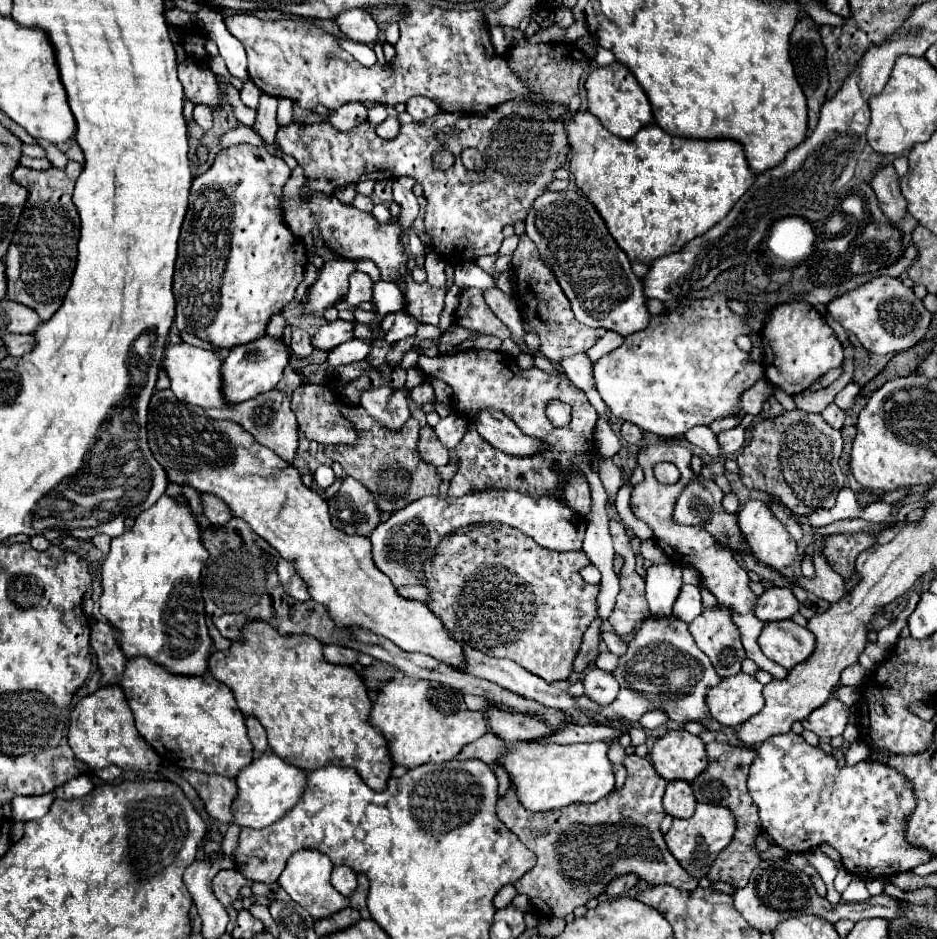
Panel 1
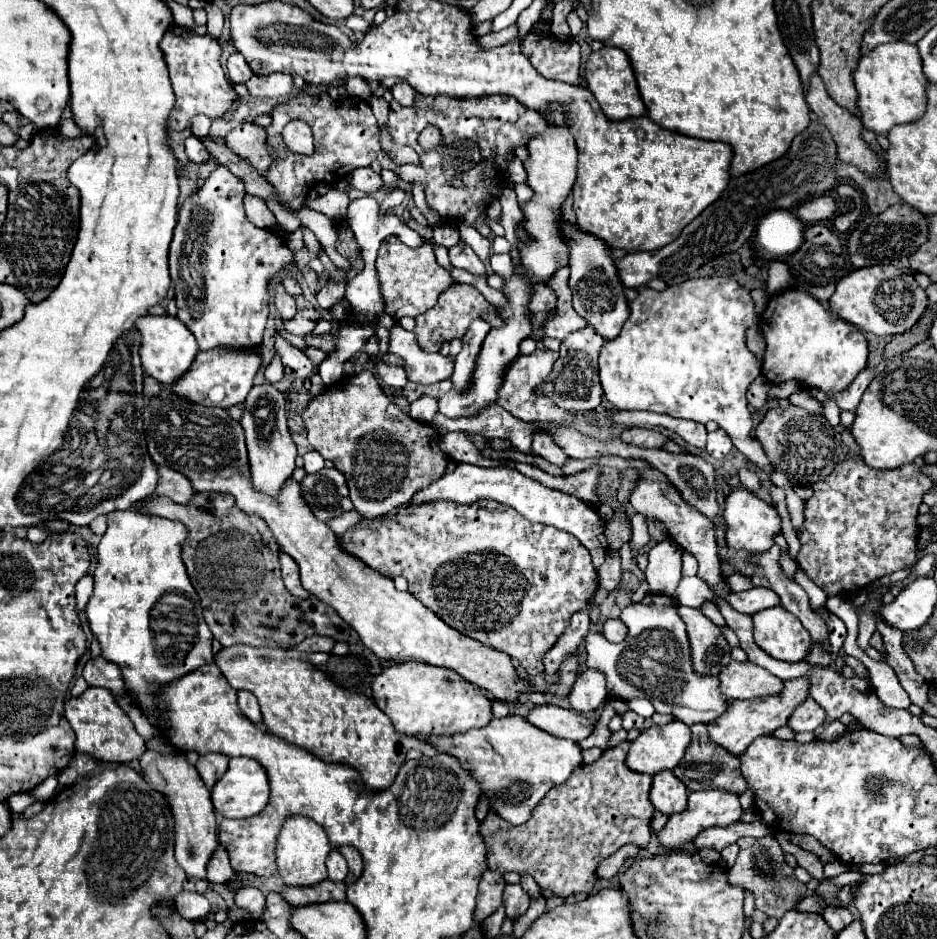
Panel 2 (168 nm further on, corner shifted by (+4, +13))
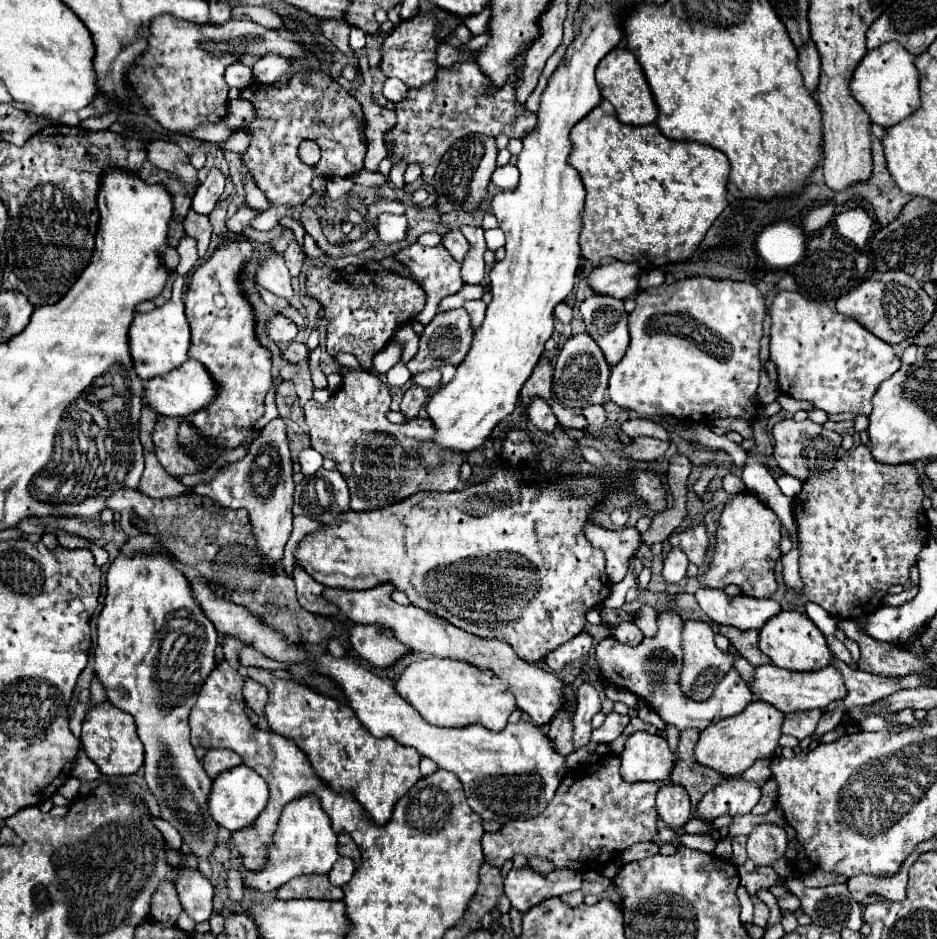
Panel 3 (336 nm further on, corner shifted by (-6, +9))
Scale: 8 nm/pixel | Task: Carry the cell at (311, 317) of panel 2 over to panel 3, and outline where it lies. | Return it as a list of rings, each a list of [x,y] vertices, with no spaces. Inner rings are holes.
[[[277,314],[277,316],[267,320],[267,338],[273,340],[275,344],[293,342],[297,332],[299,332],[299,328],[289,318],[285,318],[281,314]]]

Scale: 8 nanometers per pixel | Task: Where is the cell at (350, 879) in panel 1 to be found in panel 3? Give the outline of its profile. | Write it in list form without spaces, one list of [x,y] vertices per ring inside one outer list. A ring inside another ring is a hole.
[[[341,856],[341,858],[335,862],[335,866],[331,868],[329,882],[331,882],[333,886],[345,886],[345,884],[351,880],[353,872],[355,872],[353,860],[351,860],[351,858],[343,858],[343,856]]]

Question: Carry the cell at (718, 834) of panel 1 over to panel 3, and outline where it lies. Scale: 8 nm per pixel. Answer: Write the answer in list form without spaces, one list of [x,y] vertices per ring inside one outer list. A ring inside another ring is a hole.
[[[729,778],[719,782],[711,792],[707,792],[699,806],[697,812],[703,818],[717,818],[721,814],[749,814],[753,806],[761,798],[761,788],[755,782],[747,782],[745,778]]]

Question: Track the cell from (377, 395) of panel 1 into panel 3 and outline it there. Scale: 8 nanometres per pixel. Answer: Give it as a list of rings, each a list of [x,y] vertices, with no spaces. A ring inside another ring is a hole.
[[[291,342],[291,344],[281,348],[281,358],[291,362],[291,364],[303,362],[307,358],[307,354],[309,354],[309,348],[305,344],[301,344],[301,342]]]

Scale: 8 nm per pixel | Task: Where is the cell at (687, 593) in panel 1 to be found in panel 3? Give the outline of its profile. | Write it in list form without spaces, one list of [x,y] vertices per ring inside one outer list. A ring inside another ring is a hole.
[[[699,588],[695,592],[695,598],[701,606],[701,610],[717,624],[735,626],[739,630],[759,630],[771,616],[781,612],[781,606],[771,600],[757,600],[747,598],[743,594],[739,596],[727,596],[723,590],[709,590]]]

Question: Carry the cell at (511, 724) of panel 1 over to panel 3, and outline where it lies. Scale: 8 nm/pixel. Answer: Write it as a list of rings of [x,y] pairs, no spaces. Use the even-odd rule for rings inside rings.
[[[611,712],[611,714],[607,714],[603,726],[593,730],[593,740],[591,742],[593,744],[599,744],[599,742],[611,744],[625,730],[627,724],[629,724],[629,716],[621,716],[617,712]]]

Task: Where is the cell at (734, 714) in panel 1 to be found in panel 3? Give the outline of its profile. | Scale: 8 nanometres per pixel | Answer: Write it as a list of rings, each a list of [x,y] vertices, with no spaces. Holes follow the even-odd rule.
[[[769,664],[769,666],[755,668],[755,680],[751,684],[751,692],[755,694],[757,700],[763,700],[787,714],[787,712],[813,710],[813,708],[825,710],[831,702],[843,700],[847,696],[847,686],[843,682],[843,676],[833,664],[815,672],[791,672],[791,670]]]

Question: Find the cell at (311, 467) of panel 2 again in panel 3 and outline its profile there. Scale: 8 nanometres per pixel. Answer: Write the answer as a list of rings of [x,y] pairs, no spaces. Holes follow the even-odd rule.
[[[305,448],[305,450],[299,452],[299,464],[301,464],[301,472],[303,472],[303,476],[311,476],[311,474],[315,474],[315,472],[321,468],[321,462],[323,462],[321,454],[315,452],[313,448]]]

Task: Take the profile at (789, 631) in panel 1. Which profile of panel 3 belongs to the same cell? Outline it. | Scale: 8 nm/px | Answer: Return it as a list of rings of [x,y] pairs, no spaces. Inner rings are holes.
[[[779,612],[775,618],[769,618],[767,624],[759,630],[759,650],[771,658],[771,662],[779,668],[795,670],[795,672],[809,672],[821,670],[831,662],[831,652],[825,644],[821,630],[801,612]]]

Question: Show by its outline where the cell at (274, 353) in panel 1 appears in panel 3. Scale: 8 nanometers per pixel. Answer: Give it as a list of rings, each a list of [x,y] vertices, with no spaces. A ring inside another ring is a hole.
[[[187,360],[183,366],[171,370],[171,374],[143,382],[143,404],[161,416],[187,416],[207,406],[215,398],[215,392],[217,386],[207,370],[197,360]]]

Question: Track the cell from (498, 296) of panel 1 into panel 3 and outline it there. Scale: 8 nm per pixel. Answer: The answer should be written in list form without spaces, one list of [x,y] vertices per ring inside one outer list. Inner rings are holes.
[[[453,228],[453,230],[449,230],[445,236],[443,236],[443,246],[451,252],[451,256],[455,258],[455,260],[459,260],[459,262],[463,262],[463,256],[467,254],[467,250],[469,250],[469,244],[467,244],[467,240],[465,240],[465,236],[461,234],[461,230],[459,228]]]

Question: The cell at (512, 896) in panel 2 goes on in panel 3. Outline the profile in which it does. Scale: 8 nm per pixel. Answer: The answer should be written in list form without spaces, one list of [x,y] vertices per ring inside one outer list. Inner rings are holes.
[[[511,868],[505,876],[505,896],[511,900],[511,906],[519,912],[527,912],[535,904],[551,898],[561,896],[573,890],[579,890],[583,878],[575,870],[551,870],[547,874],[539,874],[525,868]]]

